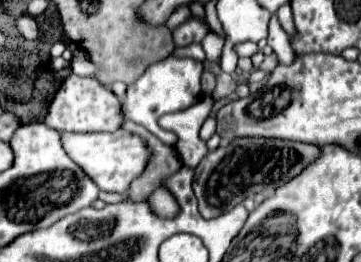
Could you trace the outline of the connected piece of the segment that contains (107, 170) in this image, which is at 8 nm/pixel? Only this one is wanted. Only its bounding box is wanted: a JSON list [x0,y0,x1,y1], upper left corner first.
[62,129,152,191]

